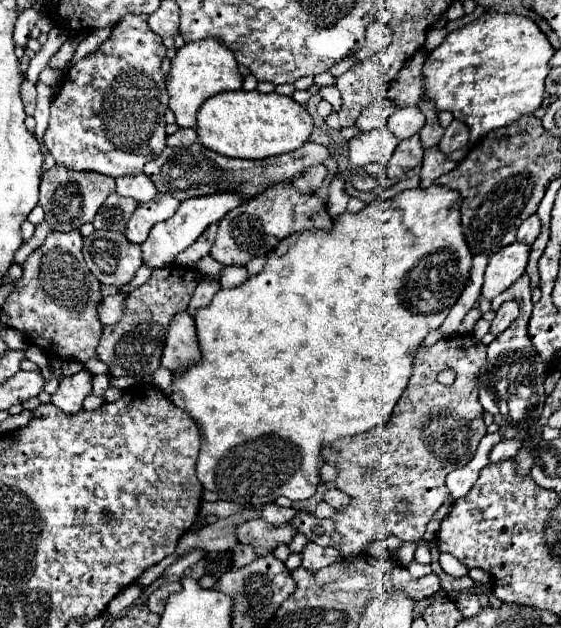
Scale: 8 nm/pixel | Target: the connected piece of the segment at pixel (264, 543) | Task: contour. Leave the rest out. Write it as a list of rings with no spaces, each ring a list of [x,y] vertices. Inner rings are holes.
[[[263,519],[243,521],[235,527],[235,535],[239,543],[251,543],[257,549],[257,555],[265,555],[273,551],[281,543],[289,543],[297,531],[285,523],[281,527],[273,527]]]

